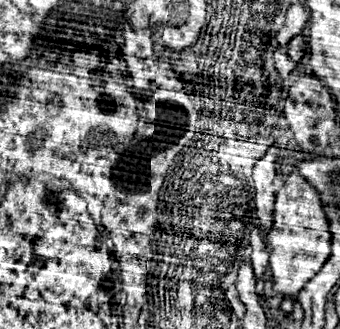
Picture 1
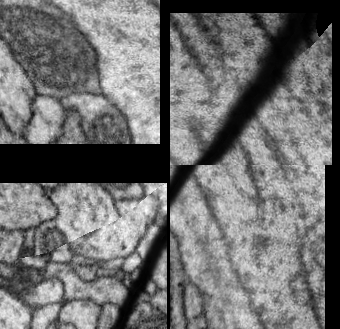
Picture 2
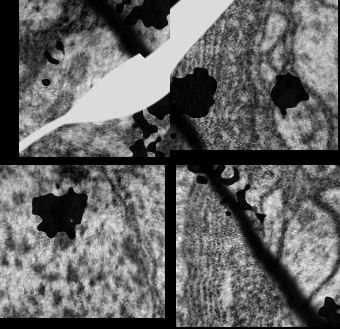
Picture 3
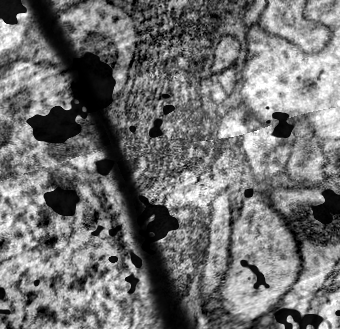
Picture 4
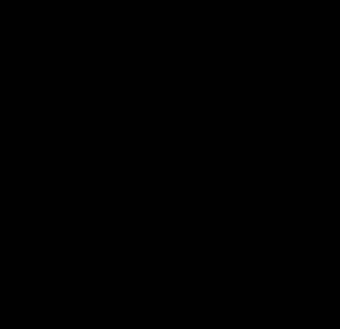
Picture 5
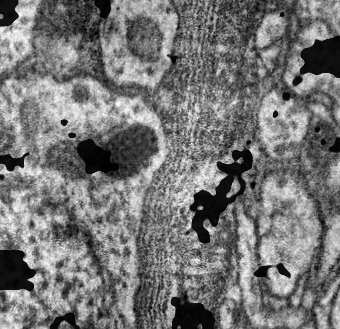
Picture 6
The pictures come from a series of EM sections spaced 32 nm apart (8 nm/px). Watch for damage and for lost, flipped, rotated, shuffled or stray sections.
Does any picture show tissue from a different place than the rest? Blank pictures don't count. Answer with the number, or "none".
2

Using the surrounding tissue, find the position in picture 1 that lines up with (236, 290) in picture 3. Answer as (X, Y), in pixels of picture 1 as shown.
(195, 290)

